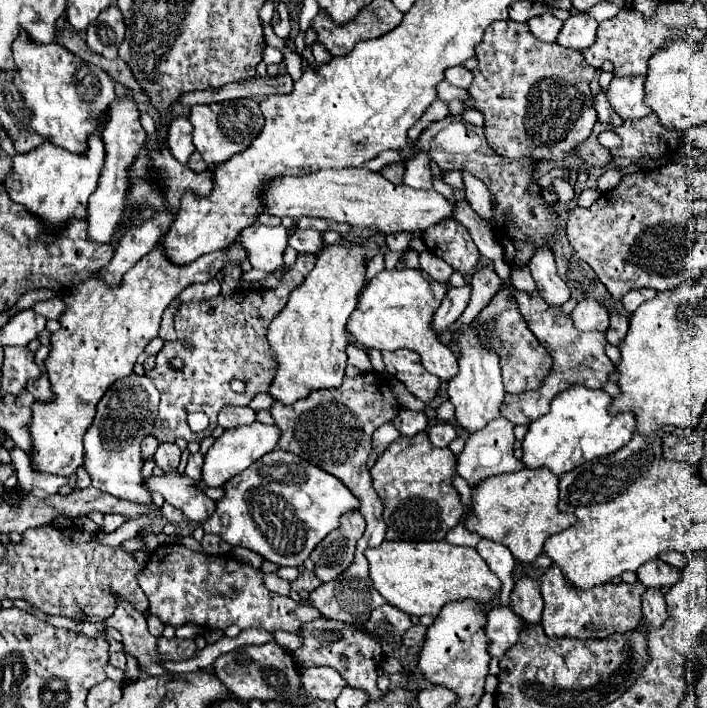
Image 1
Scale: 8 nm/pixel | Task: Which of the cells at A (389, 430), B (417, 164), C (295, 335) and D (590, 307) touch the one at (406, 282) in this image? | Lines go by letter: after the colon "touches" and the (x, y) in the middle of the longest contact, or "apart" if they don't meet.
A: apart
B: apart
C: touches (354, 308)
D: apart

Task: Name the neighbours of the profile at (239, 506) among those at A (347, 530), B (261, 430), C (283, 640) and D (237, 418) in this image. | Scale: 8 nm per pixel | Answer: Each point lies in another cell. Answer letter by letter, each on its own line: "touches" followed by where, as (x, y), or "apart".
A: touches (330, 532)
B: touches (248, 466)
C: apart
D: apart

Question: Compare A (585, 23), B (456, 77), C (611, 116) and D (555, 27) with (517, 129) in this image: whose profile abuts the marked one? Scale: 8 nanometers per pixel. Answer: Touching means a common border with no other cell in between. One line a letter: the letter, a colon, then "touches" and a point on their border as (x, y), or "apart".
A: touches (569, 48)
B: touches (472, 80)
C: touches (595, 109)
D: touches (536, 37)

